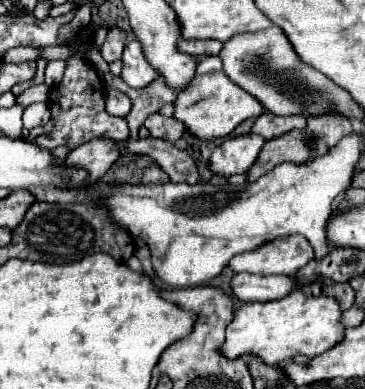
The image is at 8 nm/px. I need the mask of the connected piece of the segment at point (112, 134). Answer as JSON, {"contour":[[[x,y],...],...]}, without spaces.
{"contour":[[[80,51],[72,59],[68,59],[66,75],[62,81],[52,89],[50,93],[50,109],[52,109],[52,119],[48,125],[32,129],[26,137],[30,143],[38,143],[38,147],[44,149],[54,149],[58,145],[66,145],[70,149],[76,149],[78,145],[102,137],[110,141],[126,141],[130,137],[130,127],[126,119],[122,117],[112,117],[106,113],[105,95],[102,81],[98,73],[94,71],[92,63],[86,59],[86,53]]]}

